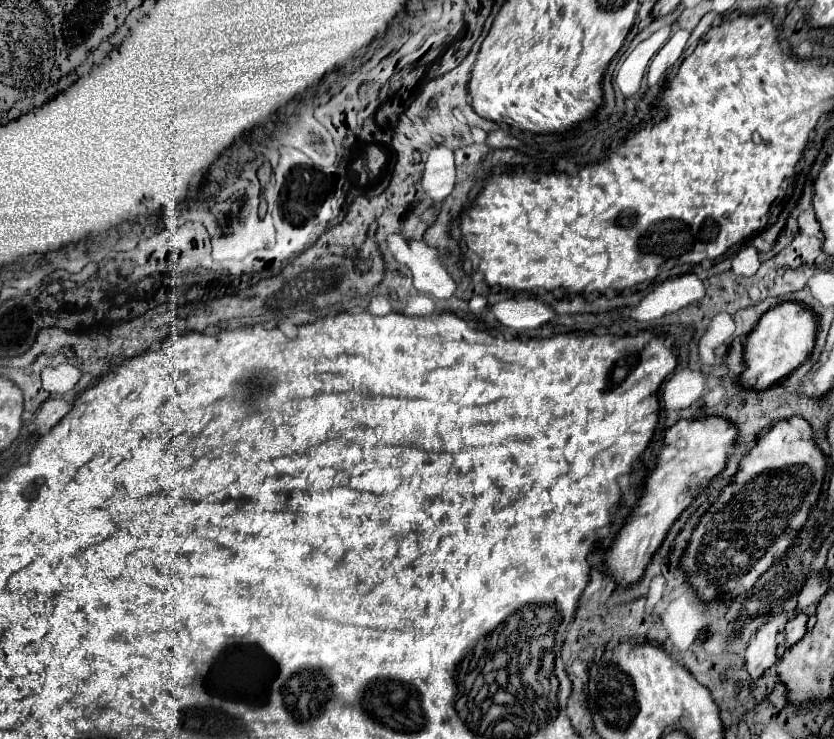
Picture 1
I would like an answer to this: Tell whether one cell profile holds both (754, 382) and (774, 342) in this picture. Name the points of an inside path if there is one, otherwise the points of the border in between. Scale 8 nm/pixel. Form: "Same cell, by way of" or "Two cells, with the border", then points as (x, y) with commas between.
Same cell, by way of (752, 379)

